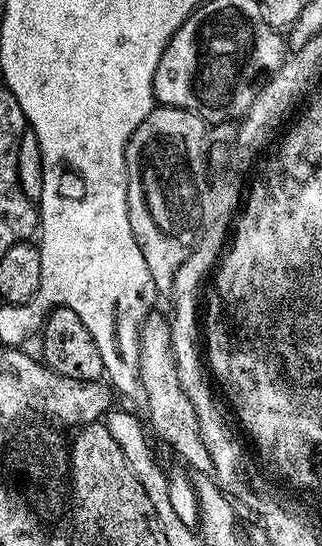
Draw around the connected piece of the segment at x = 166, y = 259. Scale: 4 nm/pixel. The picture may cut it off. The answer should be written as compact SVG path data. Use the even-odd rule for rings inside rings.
M156 106L128 138L128 222L132 222L132 234L144 254L148 274L162 294L173 293L176 274L194 251L202 230L209 186L206 127L199 112Z

